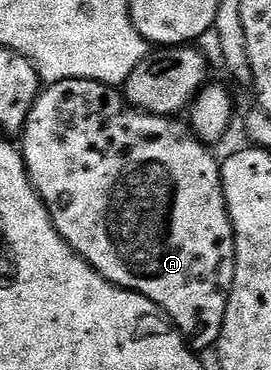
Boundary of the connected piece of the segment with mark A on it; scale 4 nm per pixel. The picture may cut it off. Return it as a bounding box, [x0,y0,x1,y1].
[20,79,234,353]

